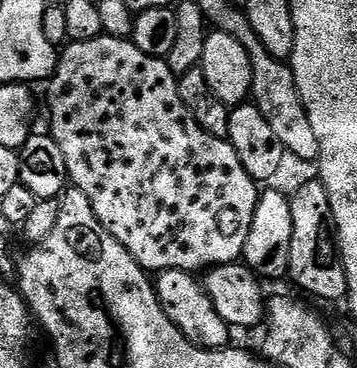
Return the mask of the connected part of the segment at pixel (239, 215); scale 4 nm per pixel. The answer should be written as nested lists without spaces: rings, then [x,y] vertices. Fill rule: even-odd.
[[[105,33],[88,41],[67,42],[61,48],[58,67],[50,86],[50,128],[49,134],[60,145],[60,153],[64,153],[66,173],[69,182],[86,194],[96,217],[102,222],[102,228],[120,245],[128,249],[143,271],[161,273],[163,271],[189,271],[202,273],[211,267],[223,267],[226,263],[237,263],[242,259],[242,250],[252,225],[254,210],[260,194],[259,184],[246,172],[236,149],[225,138],[210,135],[195,121],[194,115],[184,105],[178,92],[179,76],[166,59],[157,59],[148,53],[140,53],[130,39],[117,39],[115,35]]]

